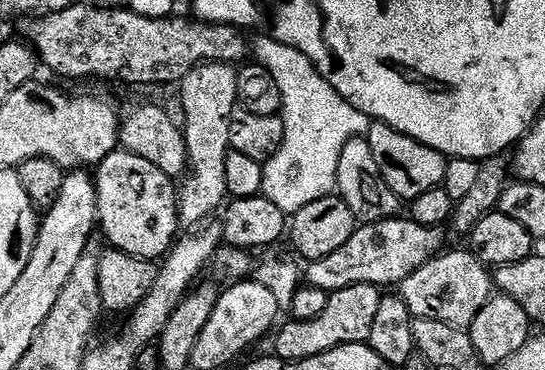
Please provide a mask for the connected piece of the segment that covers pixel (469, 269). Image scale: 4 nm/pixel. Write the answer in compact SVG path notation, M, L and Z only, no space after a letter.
M467 248L456 249L453 253L441 252L430 263L418 267L400 286L399 296L413 318L438 319L438 323L450 323L459 329L468 329L474 323L478 311L494 295L494 277L491 272Z

